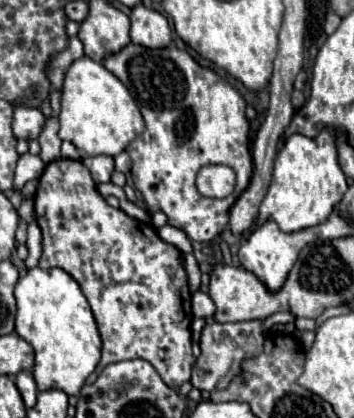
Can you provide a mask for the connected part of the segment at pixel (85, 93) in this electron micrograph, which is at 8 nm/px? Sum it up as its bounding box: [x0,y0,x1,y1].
[60,57,144,157]

